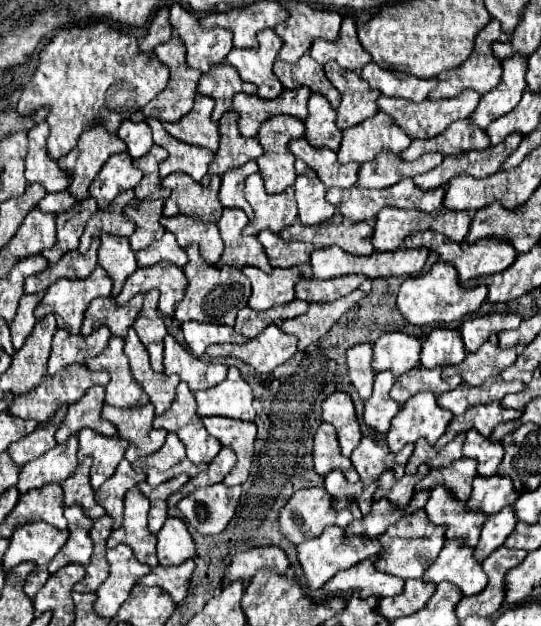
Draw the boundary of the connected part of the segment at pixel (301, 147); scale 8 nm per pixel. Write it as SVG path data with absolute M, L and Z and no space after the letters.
M297 139L289 143L291 153L297 159L303 159L313 171L319 175L321 183L329 187L353 187L359 179L359 165L357 163L345 163L341 165L337 161L337 153L327 147L313 147L305 139Z

